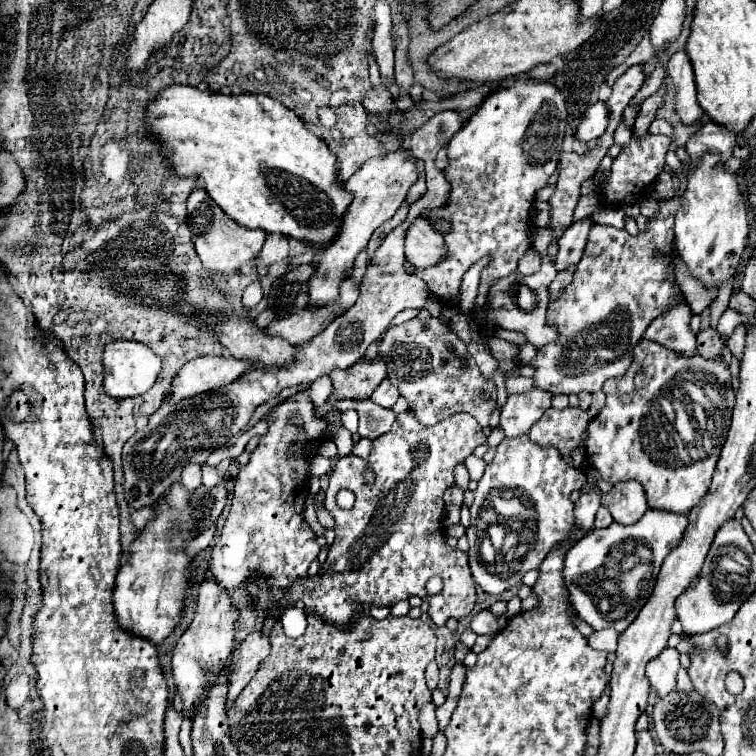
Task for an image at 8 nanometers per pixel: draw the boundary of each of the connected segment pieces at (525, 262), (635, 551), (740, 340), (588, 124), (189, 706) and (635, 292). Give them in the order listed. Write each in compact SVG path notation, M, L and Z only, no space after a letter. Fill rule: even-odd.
M531 245L531 247L529 247L529 253L525 253L525 257L521 257L519 271L521 271L523 275L533 275L533 273L539 271L539 267L541 267L541 257L539 257L539 253L535 251L535 247Z
M649 509L637 523L611 523L609 527L595 529L579 539L567 551L563 563L563 579L569 593L569 603L573 605L577 617L587 621L593 629L613 627L615 631L623 633L645 605L645 597L653 591L663 559L669 555L669 551L673 551L673 547L681 543L685 527L687 519L677 519L677 513ZM637 565L649 565L651 569L647 571L647 577L639 581L637 591L627 593L633 599L623 599L623 591L617 587L615 579L621 577L621 573L635 569ZM605 599L609 599L609 607L605 607Z
M739 323L737 327L735 327L735 331L731 333L731 337L727 339L727 345L729 345L729 349L731 349L731 353L733 353L733 357L737 357L737 359L741 359L743 357L743 347L745 347L745 327L743 327L743 323Z
M597 101L595 105L591 105L585 111L581 123L575 129L575 139L581 143L589 143L589 141L601 137L607 129L607 123L609 123L609 111L603 101Z
M209 571L199 585L199 599L197 599L197 611L189 625L189 629L181 635L181 639L175 645L173 651L173 679L177 685L177 691L183 697L183 709L191 715L195 713L197 701L205 695L209 689L209 679L213 679L223 667L223 663L229 659L235 647L235 623L239 615L239 607L233 603L231 593L227 589L221 589L217 585L217 579ZM213 671L213 673L211 673Z
M679 197L669 201L659 199L659 213L653 219L649 219L647 231L639 233L637 237L631 237L625 229L621 231L611 225L593 225L593 229L589 231L585 255L577 265L569 289L565 289L565 293L561 293L559 297L549 299L547 325L557 329L557 341L543 345L537 351L537 355L529 361L529 365L535 369L533 381L537 387L557 395L571 395L579 391L595 393L603 387L607 379L625 375L633 361L633 349L643 339L645 329L651 325L655 317L659 317L663 311L675 305L679 297L673 263L669 257L659 257L659 251L673 251L673 221L679 205Z

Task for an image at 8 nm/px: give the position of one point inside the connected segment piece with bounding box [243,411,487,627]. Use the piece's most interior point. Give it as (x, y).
(391, 541)

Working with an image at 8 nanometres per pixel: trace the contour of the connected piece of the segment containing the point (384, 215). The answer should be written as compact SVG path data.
M397 149L395 153L365 161L365 165L345 181L345 189L351 191L355 199L343 217L343 229L339 231L337 239L327 249L315 251L315 275L309 279L309 307L323 307L337 297L339 283L345 279L345 271L353 265L357 253L367 247L373 231L395 215L417 177L417 159L407 149Z

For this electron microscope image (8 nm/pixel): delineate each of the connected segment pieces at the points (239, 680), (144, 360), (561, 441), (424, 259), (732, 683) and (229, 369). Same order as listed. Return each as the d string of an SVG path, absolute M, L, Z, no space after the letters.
M255 631L251 633L237 649L235 653L231 655L233 659L233 665L235 665L235 673L231 677L231 683L229 683L229 695L227 695L227 703L233 703L239 693L245 689L245 685L253 679L253 675L257 673L259 669L259 663L265 661L265 655L269 655L269 635L261 633L261 631Z
M111 341L105 345L103 351L103 387L105 393L113 399L125 399L125 397L135 397L135 395L143 395L147 393L153 383L157 381L159 373L163 369L163 361L161 357L157 357L147 345L141 345L139 341Z
M579 407L547 409L545 415L529 429L529 439L541 447L559 449L567 465L573 465L571 453L579 447L581 435L589 425L591 415Z
M417 219L407 231L405 255L419 269L425 269L427 265L437 265L437 261L445 259L443 235L439 235L427 219Z
M731 672L726 677L725 686L729 693L737 695L742 692L744 688L744 682L742 677L738 673Z
M197 357L183 365L173 381L167 401L179 403L181 399L189 399L199 393L229 385L251 367L253 361L237 361L235 357Z

